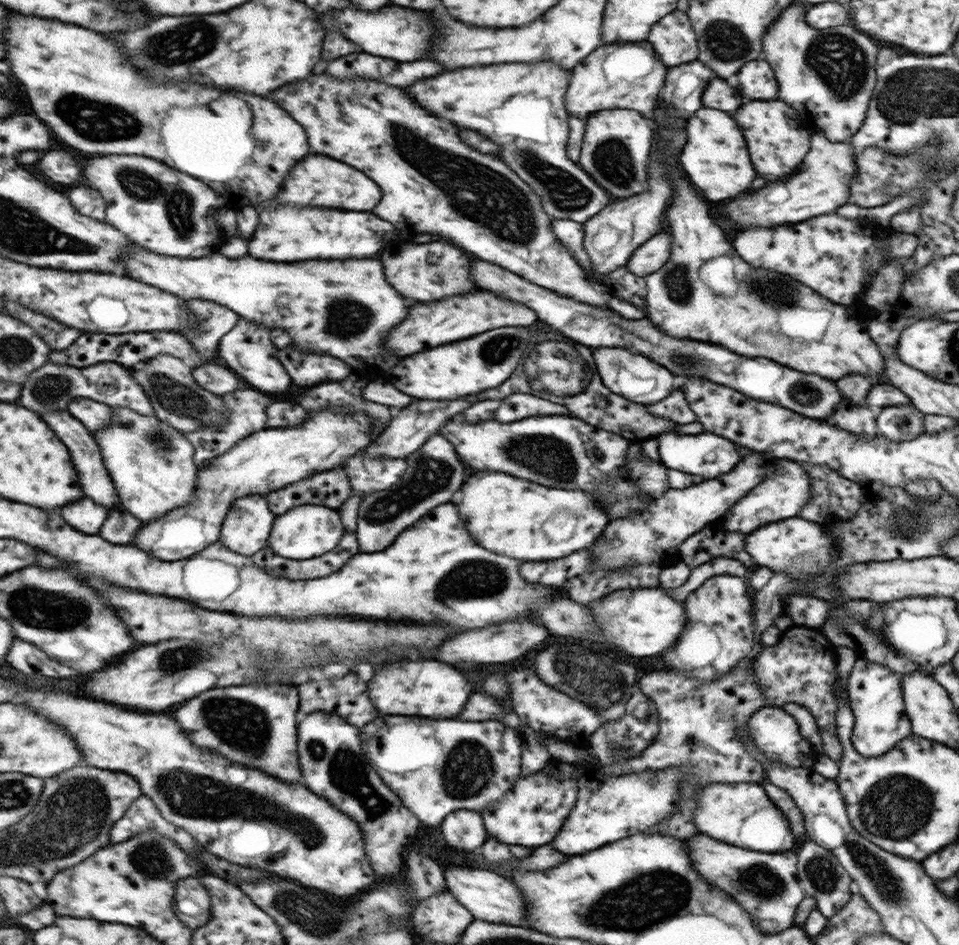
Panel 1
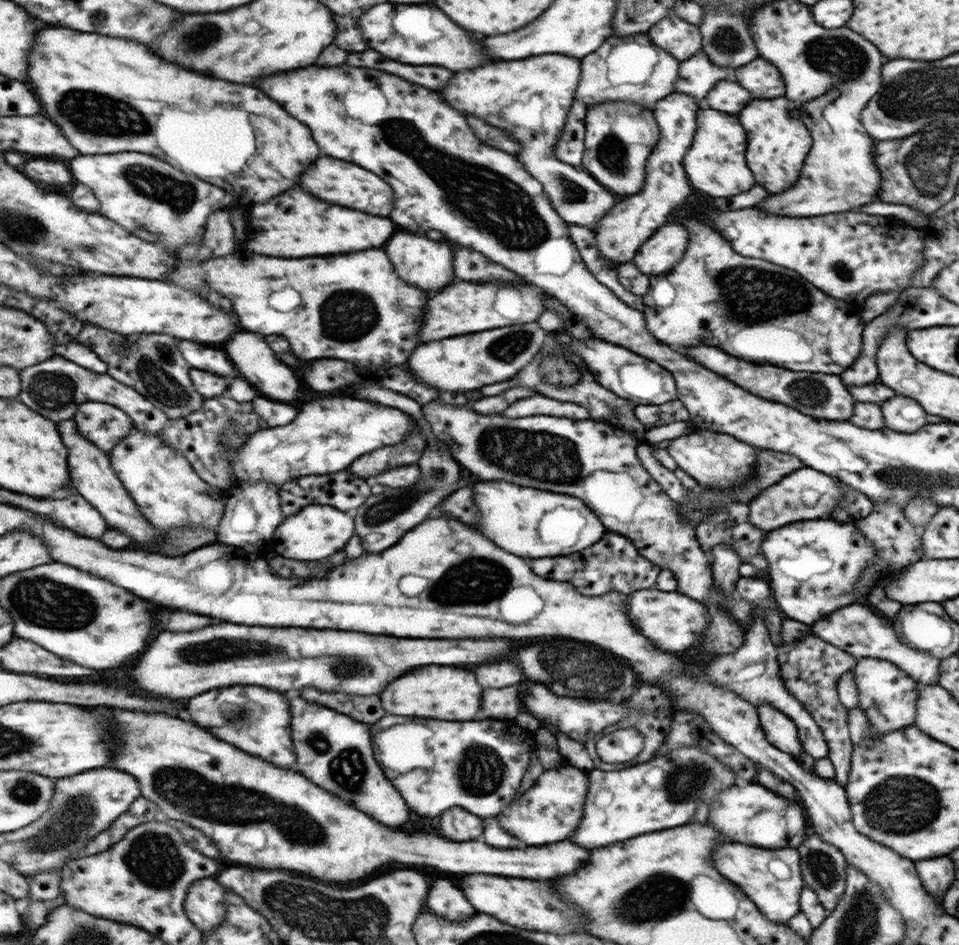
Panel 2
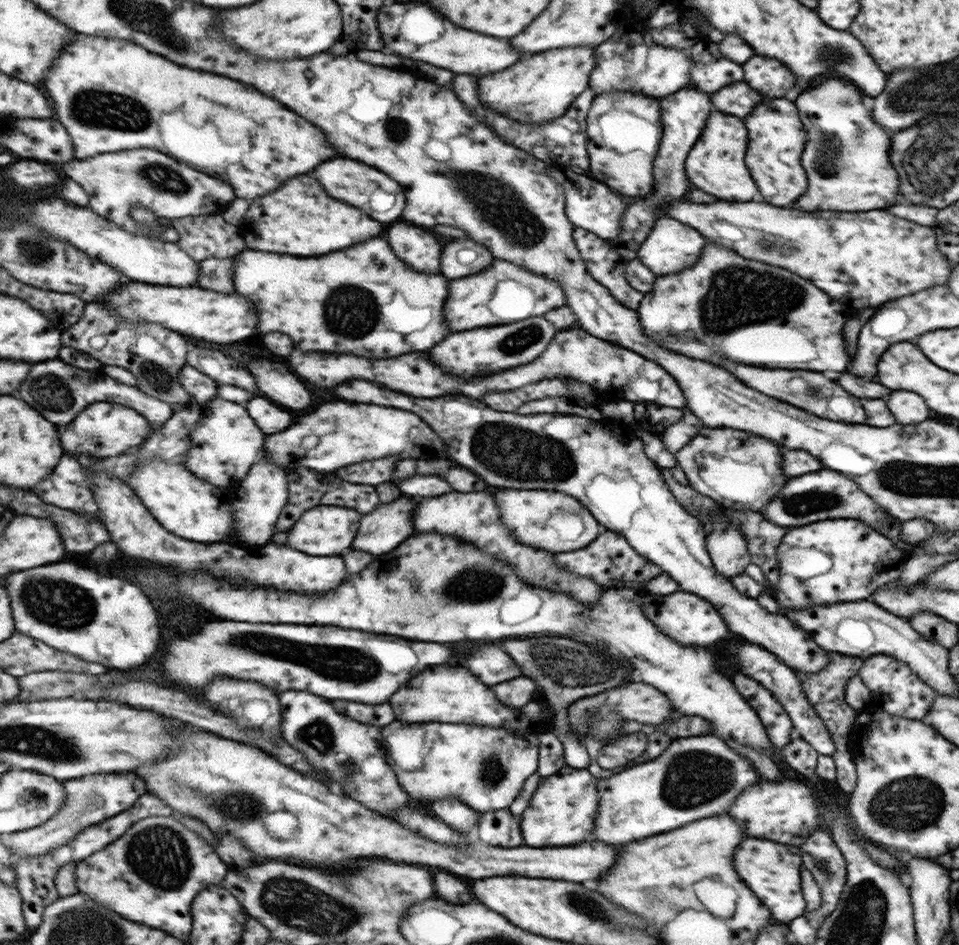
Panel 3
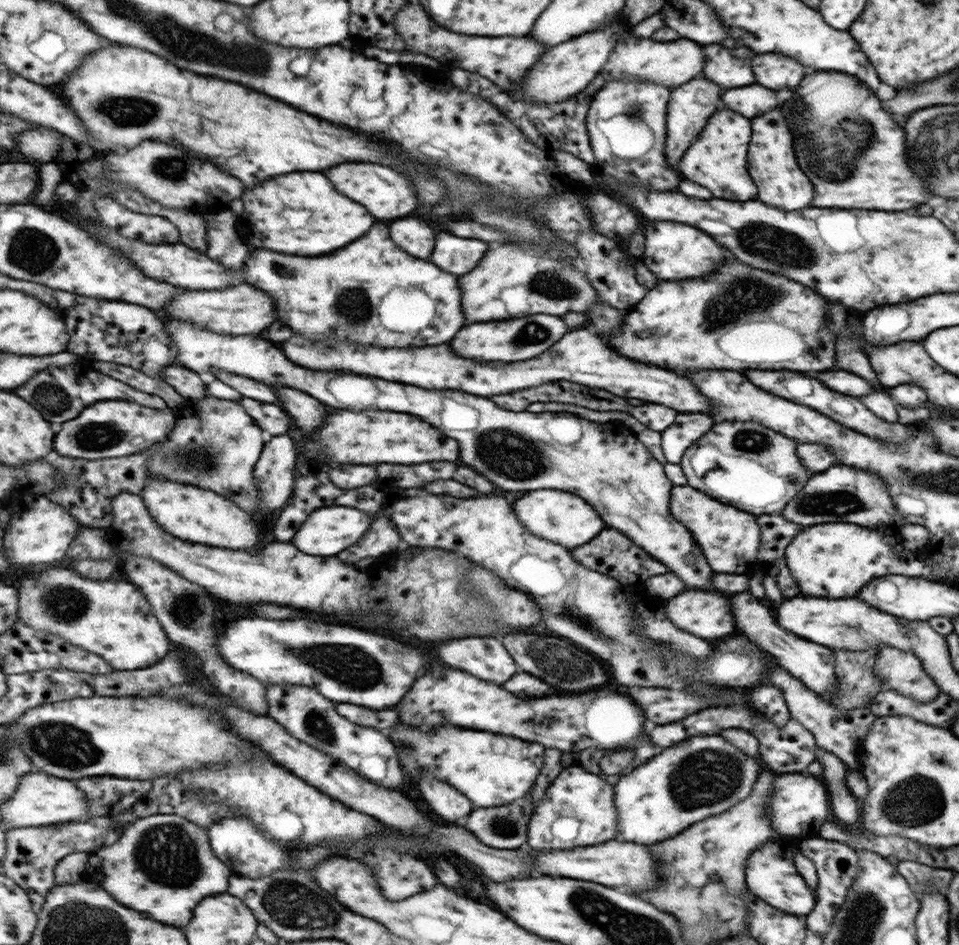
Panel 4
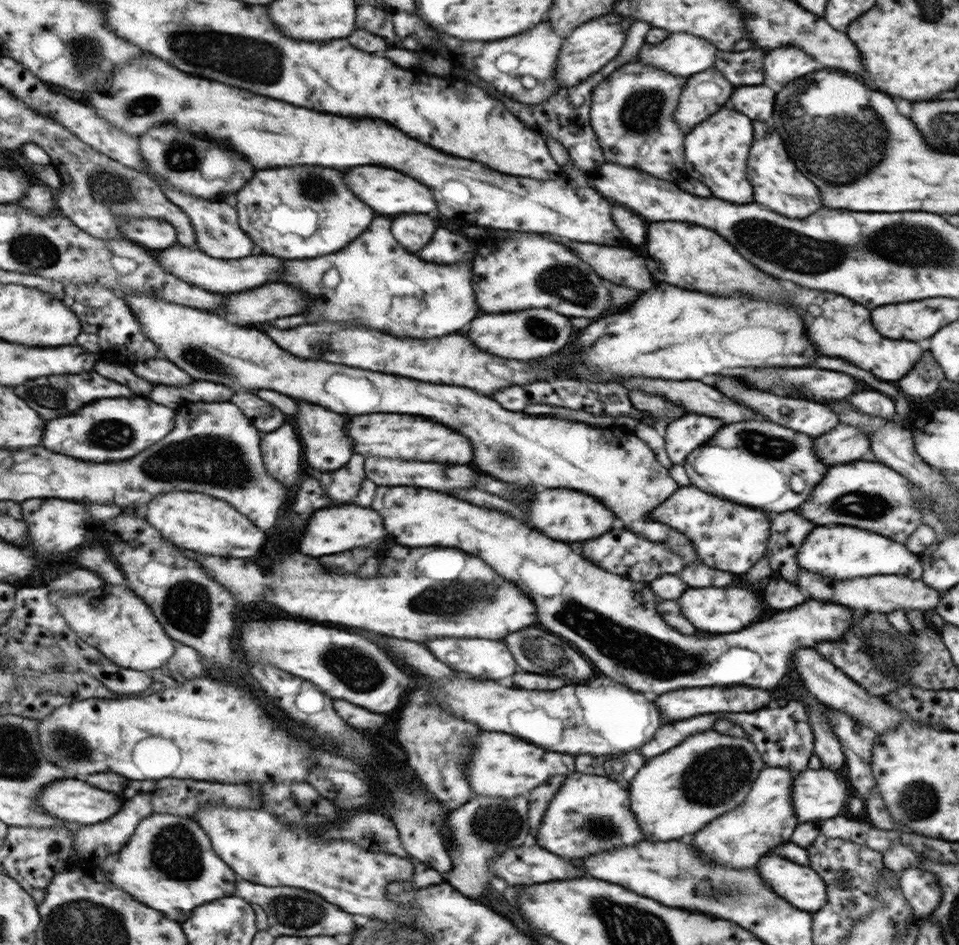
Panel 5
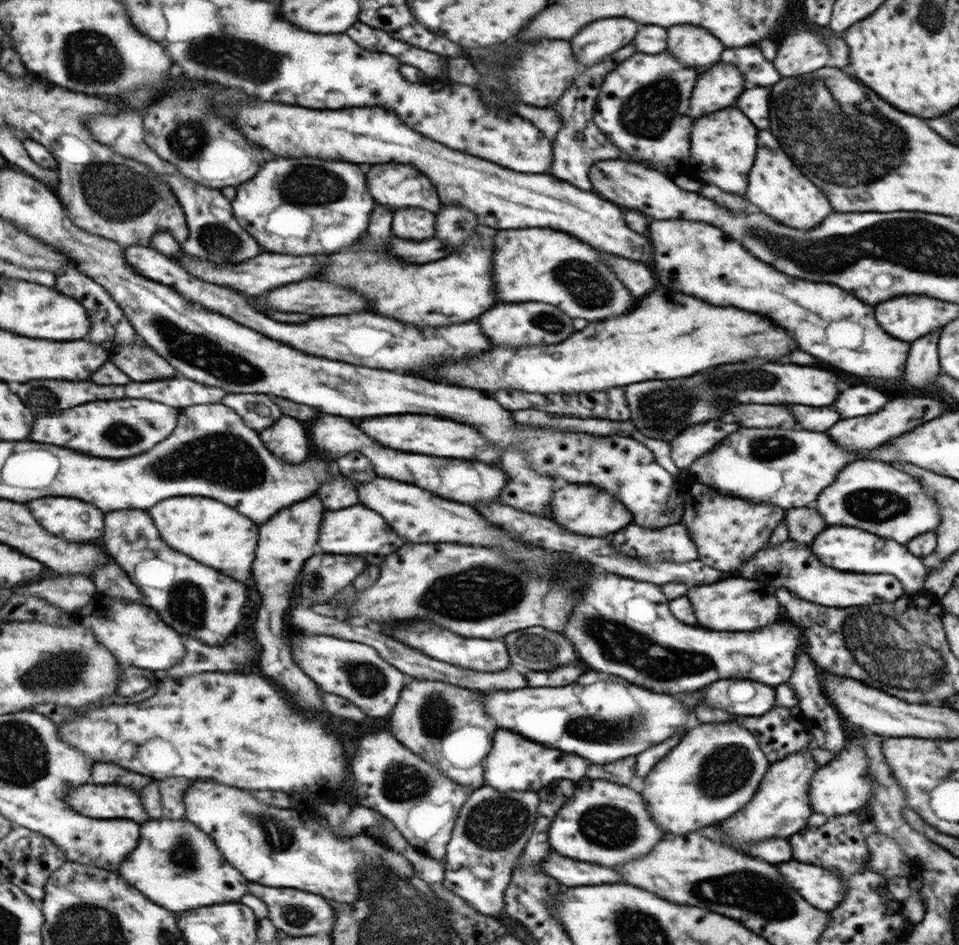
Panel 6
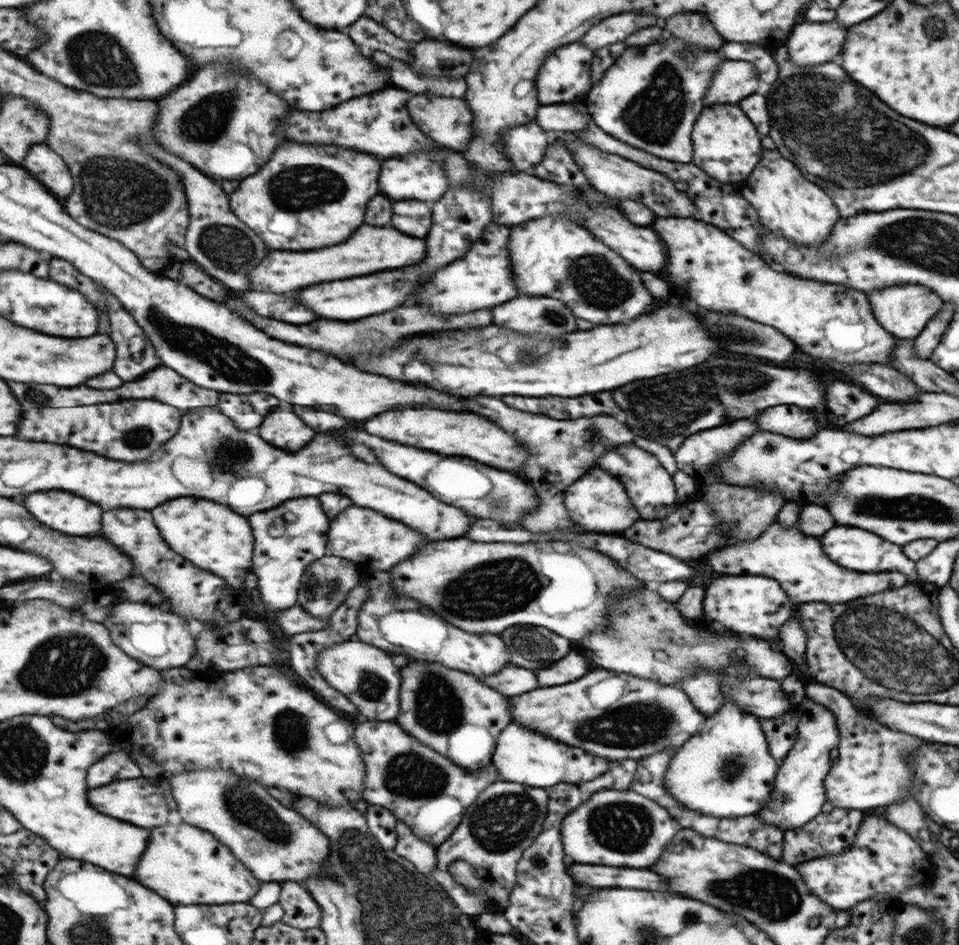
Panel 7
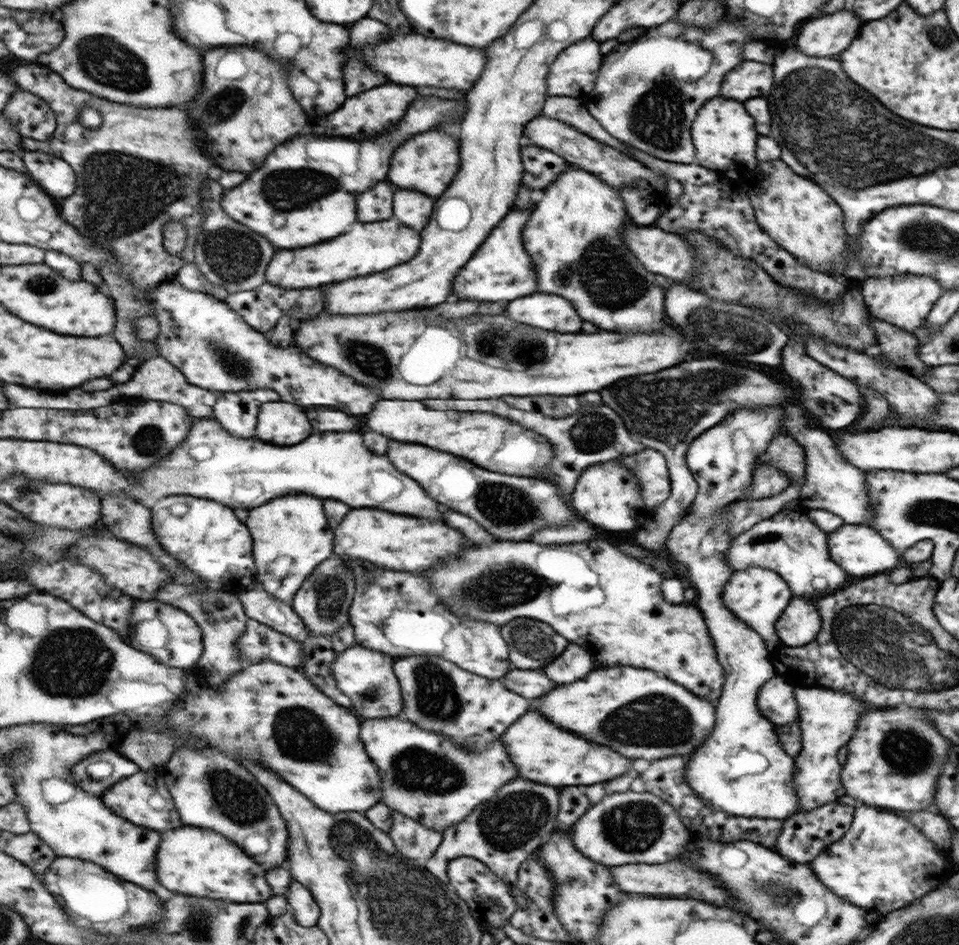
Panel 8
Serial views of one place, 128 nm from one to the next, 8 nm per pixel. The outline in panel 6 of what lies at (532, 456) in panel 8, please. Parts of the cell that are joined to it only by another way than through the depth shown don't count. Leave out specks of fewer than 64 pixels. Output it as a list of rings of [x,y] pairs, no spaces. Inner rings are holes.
[[[405,414],[405,416],[379,416],[367,418],[359,422],[359,428],[367,432],[375,442],[383,444],[385,448],[395,448],[413,454],[427,454],[427,456],[443,456],[443,458],[461,458],[461,460],[477,460],[493,465],[493,460],[499,463],[499,452],[491,448],[473,428],[465,424],[457,424],[451,420],[439,420],[435,416],[419,416],[419,414]]]

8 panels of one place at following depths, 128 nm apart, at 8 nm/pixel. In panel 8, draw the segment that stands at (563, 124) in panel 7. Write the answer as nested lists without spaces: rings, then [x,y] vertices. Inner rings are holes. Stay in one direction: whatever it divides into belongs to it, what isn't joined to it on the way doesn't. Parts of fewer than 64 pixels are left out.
[[[548,96],[541,112],[545,118],[551,118],[568,124],[571,128],[583,132],[589,138],[606,144],[619,152],[625,153],[623,144],[615,140],[583,107],[579,98]]]

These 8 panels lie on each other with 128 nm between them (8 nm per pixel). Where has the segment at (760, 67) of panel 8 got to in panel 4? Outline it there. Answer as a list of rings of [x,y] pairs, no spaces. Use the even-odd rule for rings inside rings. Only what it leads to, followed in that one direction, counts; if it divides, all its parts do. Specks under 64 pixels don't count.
[[[701,75],[689,80],[685,84],[670,89],[670,102],[666,109],[666,142],[665,154],[667,154],[667,168],[675,168],[689,144],[693,143],[695,136],[701,132],[701,128],[705,126],[707,118],[715,112],[717,104],[719,104],[719,94],[723,90],[709,82]]]

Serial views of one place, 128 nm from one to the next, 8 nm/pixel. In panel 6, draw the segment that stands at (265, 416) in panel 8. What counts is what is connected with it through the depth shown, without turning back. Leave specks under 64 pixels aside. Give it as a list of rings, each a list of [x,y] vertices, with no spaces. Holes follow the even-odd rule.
[[[283,416],[275,426],[261,430],[263,443],[283,462],[301,464],[313,454],[313,448],[307,430],[297,418]]]

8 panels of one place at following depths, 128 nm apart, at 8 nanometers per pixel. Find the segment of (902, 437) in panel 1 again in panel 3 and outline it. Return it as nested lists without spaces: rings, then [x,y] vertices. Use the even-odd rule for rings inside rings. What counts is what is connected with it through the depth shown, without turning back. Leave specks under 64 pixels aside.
[[[895,390],[891,394],[888,393],[888,396],[885,404],[897,424],[917,424],[929,416],[929,409],[926,407],[925,401],[915,392]]]

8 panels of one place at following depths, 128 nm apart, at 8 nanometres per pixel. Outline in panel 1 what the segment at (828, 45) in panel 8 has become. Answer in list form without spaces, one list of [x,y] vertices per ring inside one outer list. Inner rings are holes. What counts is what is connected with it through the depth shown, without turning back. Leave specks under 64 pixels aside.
[[[763,60],[743,64],[743,72],[739,72],[737,82],[739,82],[739,94],[751,100],[771,100],[777,94],[773,72],[769,64]]]

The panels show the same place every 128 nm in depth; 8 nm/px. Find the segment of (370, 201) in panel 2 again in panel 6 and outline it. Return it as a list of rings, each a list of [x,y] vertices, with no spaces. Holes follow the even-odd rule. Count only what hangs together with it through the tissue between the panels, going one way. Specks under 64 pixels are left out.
[[[377,164],[367,170],[367,188],[371,188],[371,198],[377,204],[391,208],[422,208],[435,213],[441,204],[437,200],[434,185],[405,164]]]

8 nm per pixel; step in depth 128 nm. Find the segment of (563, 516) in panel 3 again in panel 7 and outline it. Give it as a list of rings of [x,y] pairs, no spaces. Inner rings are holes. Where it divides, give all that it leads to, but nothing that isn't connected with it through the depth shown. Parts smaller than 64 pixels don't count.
[[[591,468],[593,470],[589,474],[578,478],[563,494],[563,506],[574,524],[580,530],[585,528],[589,532],[611,532],[630,527],[633,522],[641,519],[634,505],[630,503],[630,497],[626,495],[621,481],[600,468]]]

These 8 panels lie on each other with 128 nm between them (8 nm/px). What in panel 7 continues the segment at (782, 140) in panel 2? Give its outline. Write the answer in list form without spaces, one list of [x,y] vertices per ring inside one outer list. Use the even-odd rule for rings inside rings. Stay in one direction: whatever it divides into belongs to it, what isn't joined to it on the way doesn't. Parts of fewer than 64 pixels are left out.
[[[761,150],[761,158],[755,165],[755,172],[750,172],[744,185],[741,186],[742,197],[756,210],[758,221],[765,229],[778,235],[783,235],[789,242],[795,241],[796,245],[818,245],[833,231],[833,224],[837,222],[837,208],[825,196],[821,188],[807,182],[799,170],[785,158],[777,154],[777,150]]]

